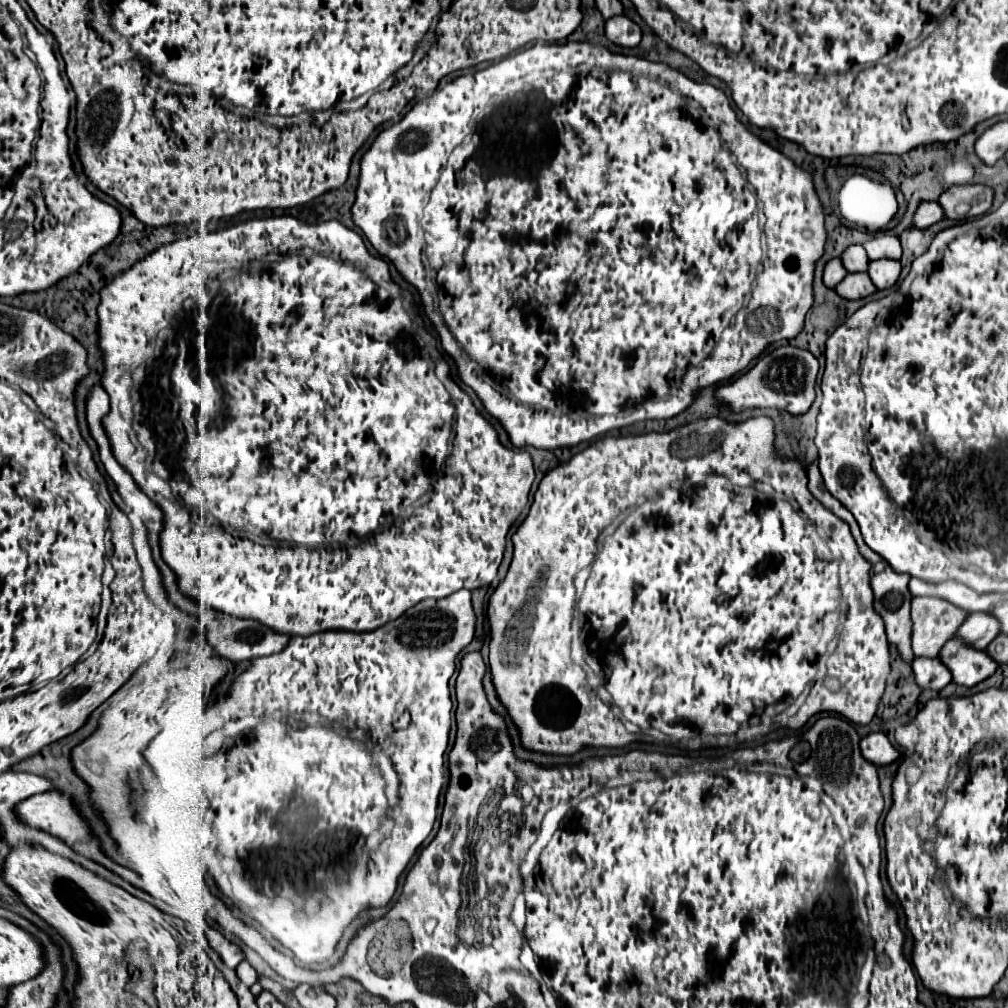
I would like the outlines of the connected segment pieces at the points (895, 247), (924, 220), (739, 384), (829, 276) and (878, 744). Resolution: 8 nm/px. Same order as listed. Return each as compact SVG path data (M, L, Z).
M880 234L872 240L868 240L864 244L868 258L870 260L880 260L880 258L892 258L892 260L900 260L902 256L902 248L900 248L900 240L892 234Z
M922 202L914 214L916 228L928 228L944 218L944 210L938 202Z
M780 346L774 352L758 358L752 370L732 380L730 384L718 388L716 398L730 404L736 412L752 406L762 406L762 408L788 410L790 414L800 416L808 412L808 408L814 402L816 374L818 374L818 360L812 352L794 346Z
M832 258L832 260L826 264L826 268L824 268L824 284L826 284L828 288L834 288L838 282L844 280L846 274L848 274L848 272L844 270L842 260L840 260L840 258Z
M876 732L876 734L862 738L860 750L862 750L862 756L874 766L888 766L900 756L898 750L888 742L884 732Z

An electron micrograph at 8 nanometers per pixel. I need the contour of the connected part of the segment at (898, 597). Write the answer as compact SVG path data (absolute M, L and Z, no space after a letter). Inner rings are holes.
M888 564L882 572L872 572L872 590L874 590L874 606L876 612L884 618L886 634L892 644L898 646L902 658L912 662L914 654L910 650L912 638L912 620L910 620L910 602L912 594L908 590L910 574L898 574Z

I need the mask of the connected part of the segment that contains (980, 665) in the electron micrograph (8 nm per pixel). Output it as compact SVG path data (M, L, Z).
M952 638L940 652L940 658L950 668L952 680L960 686L974 686L992 676L998 668L986 650L976 650L962 638Z

